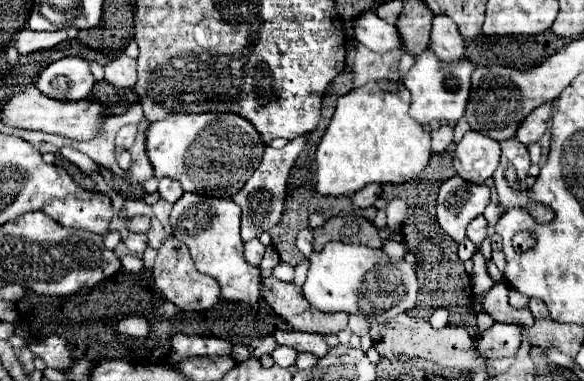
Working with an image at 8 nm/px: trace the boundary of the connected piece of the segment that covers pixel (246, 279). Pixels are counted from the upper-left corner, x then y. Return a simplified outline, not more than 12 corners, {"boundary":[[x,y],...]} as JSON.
{"boundary":[[183,194],[171,210],[199,272],[221,298],[259,304],[261,272],[243,258],[241,208]]}

